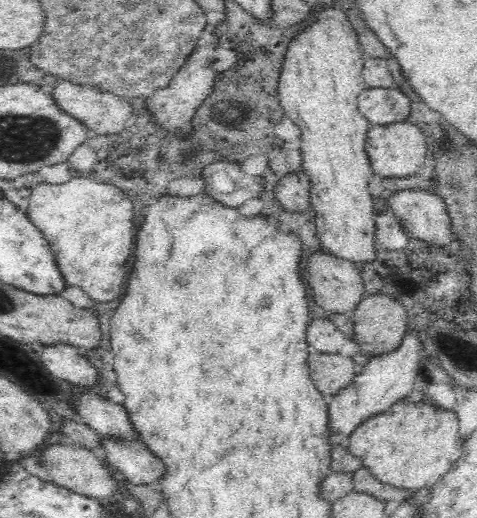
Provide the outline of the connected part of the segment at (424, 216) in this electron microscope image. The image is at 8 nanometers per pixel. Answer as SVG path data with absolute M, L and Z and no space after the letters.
M408 189L394 193L388 200L388 206L394 217L400 221L404 232L409 237L424 240L430 246L448 246L455 236L452 232L450 215L444 206L444 199L436 194L420 189Z

